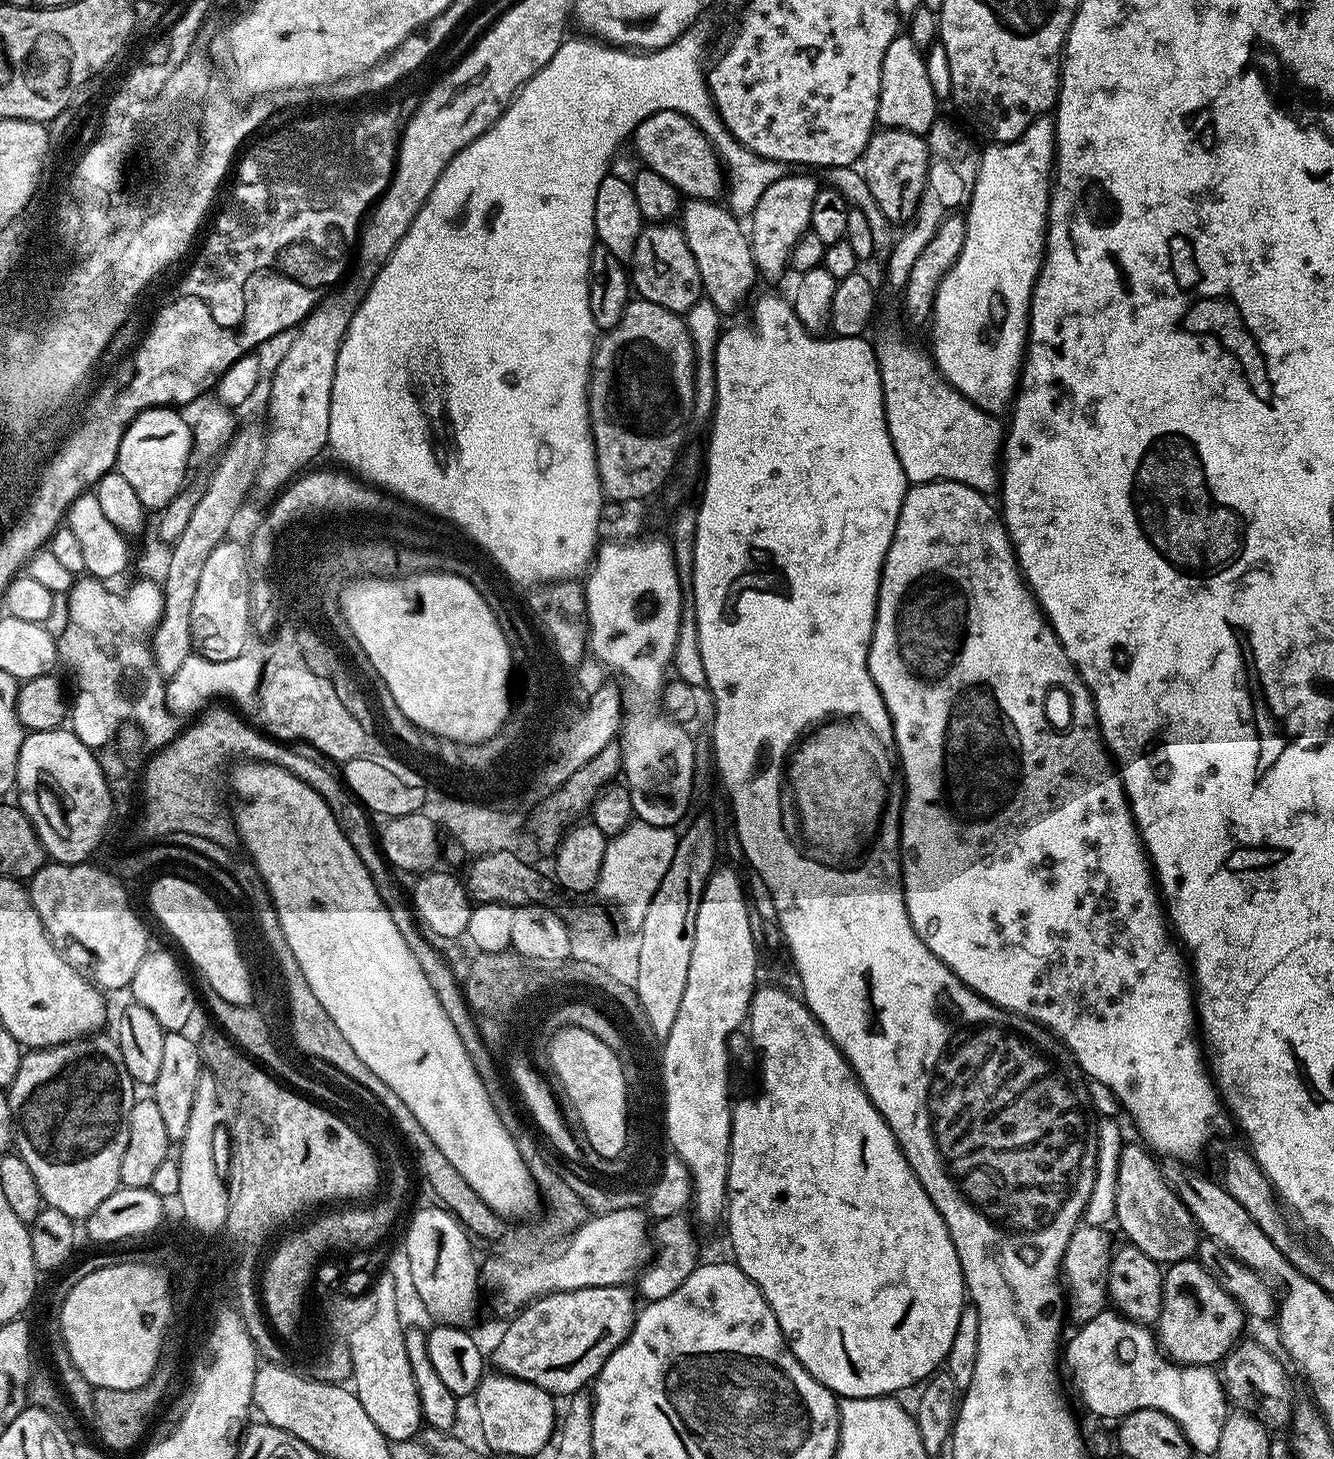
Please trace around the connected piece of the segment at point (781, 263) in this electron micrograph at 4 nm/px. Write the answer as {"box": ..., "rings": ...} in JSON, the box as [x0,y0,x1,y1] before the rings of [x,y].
{"box":[748,172,819,280],"rings":[[[788,172],[759,198],[748,222],[748,235],[756,269],[763,279],[776,280],[787,271],[798,238],[811,227],[810,210],[819,189],[814,177]]]}

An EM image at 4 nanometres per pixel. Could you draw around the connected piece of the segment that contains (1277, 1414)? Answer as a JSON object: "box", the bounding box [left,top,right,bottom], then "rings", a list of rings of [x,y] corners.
{"box":[1222,1338,1294,1426],"rings":[[[1244,1338],[1230,1349],[1222,1361],[1222,1379],[1228,1399],[1237,1409],[1255,1414],[1268,1426],[1289,1423],[1294,1399],[1288,1376],[1279,1358],[1270,1349],[1263,1348],[1258,1341]]]}

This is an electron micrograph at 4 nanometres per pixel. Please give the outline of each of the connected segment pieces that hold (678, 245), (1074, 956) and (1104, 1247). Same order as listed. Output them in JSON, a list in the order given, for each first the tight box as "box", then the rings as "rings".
[{"box":[630,223,702,314],"rings":[[[675,223],[642,228],[630,261],[630,284],[639,299],[681,314],[688,313],[690,306],[702,298],[698,262],[694,262],[694,254],[690,254],[690,246],[686,246],[686,238]]]},{"box":[868,480,1230,1162],"rings":[[[935,480],[932,483],[913,483],[904,494],[902,510],[898,514],[898,522],[894,530],[894,538],[890,542],[890,550],[886,554],[884,565],[880,571],[876,621],[868,651],[868,669],[870,670],[870,678],[874,678],[874,686],[878,686],[880,691],[879,699],[884,700],[884,708],[888,711],[889,718],[892,719],[892,736],[896,739],[896,752],[900,755],[898,768],[899,771],[900,768],[904,771],[904,809],[898,812],[898,817],[900,820],[900,866],[904,878],[906,910],[910,914],[910,922],[918,934],[918,938],[922,938],[922,942],[926,942],[929,950],[965,986],[974,990],[983,1000],[997,1004],[1000,1008],[1005,1008],[1007,1012],[1014,1012],[1017,1016],[1025,1016],[1028,1020],[1035,1020],[1037,1024],[1043,1024],[1072,1053],[1081,1072],[1089,1081],[1096,1080],[1108,1086],[1119,1100],[1121,1109],[1125,1113],[1128,1111],[1136,1119],[1136,1128],[1140,1131],[1141,1136],[1139,1139],[1153,1153],[1159,1154],[1158,1152],[1161,1152],[1164,1155],[1161,1157],[1171,1158],[1173,1161],[1192,1162],[1192,1159],[1207,1146],[1208,1136],[1216,1136],[1219,1132],[1226,1131],[1228,1124],[1230,1128],[1230,1116],[1224,1107],[1224,1101],[1220,1099],[1220,1093],[1213,1077],[1210,1075],[1210,1069],[1206,1063],[1206,1052],[1198,1039],[1198,1017],[1194,1011],[1194,984],[1190,979],[1190,968],[1186,963],[1185,953],[1178,947],[1177,941],[1170,931],[1170,925],[1166,919],[1166,909],[1158,891],[1155,875],[1150,867],[1148,854],[1140,840],[1140,831],[1136,828],[1136,823],[1132,817],[1132,811],[1120,781],[1119,771],[1108,749],[1104,747],[1104,739],[1100,736],[1100,727],[1096,724],[1096,711],[1092,696],[1088,693],[1088,688],[1082,682],[1080,675],[1076,673],[1076,667],[1070,662],[1070,658],[1066,658],[1066,650],[1060,639],[1054,634],[1047,616],[1036,603],[1036,597],[1024,583],[1024,577],[1020,575],[1020,566],[1016,563],[1016,554],[1012,551],[1012,543],[1008,540],[1008,531],[1004,529],[1001,513],[994,510],[993,501],[991,504],[988,500],[990,499],[985,493],[956,481]]]},{"box":[1062,1223,1114,1325],"rings":[[[1081,1223],[1074,1230],[1064,1251],[1062,1261],[1062,1280],[1066,1285],[1066,1312],[1076,1319],[1077,1325],[1085,1324],[1090,1318],[1109,1307],[1108,1271],[1114,1251],[1112,1236],[1107,1227],[1099,1228],[1093,1224]]]}]

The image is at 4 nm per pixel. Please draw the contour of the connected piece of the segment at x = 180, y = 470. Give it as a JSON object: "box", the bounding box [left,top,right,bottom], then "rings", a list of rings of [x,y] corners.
{"box":[115,407,194,510],"rings":[[[153,407],[140,412],[125,430],[118,446],[115,471],[130,482],[145,510],[165,508],[185,487],[188,463],[194,460],[192,424],[179,416],[175,407]]]}

